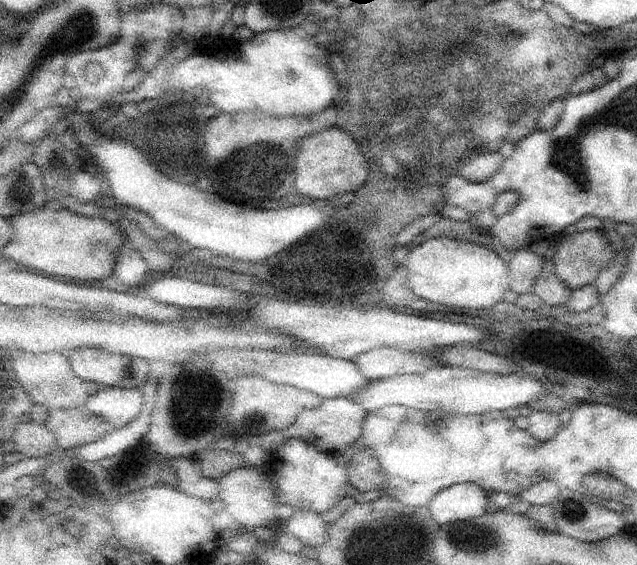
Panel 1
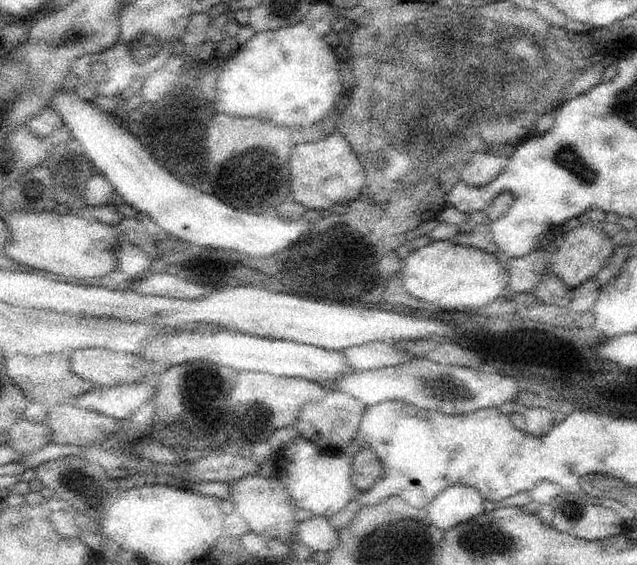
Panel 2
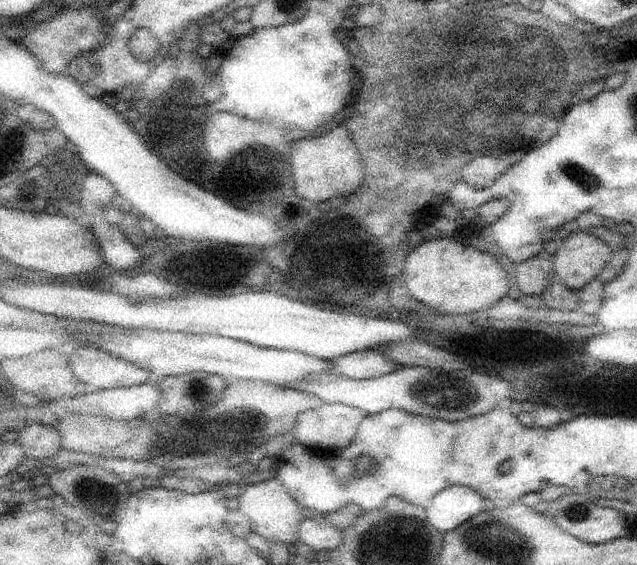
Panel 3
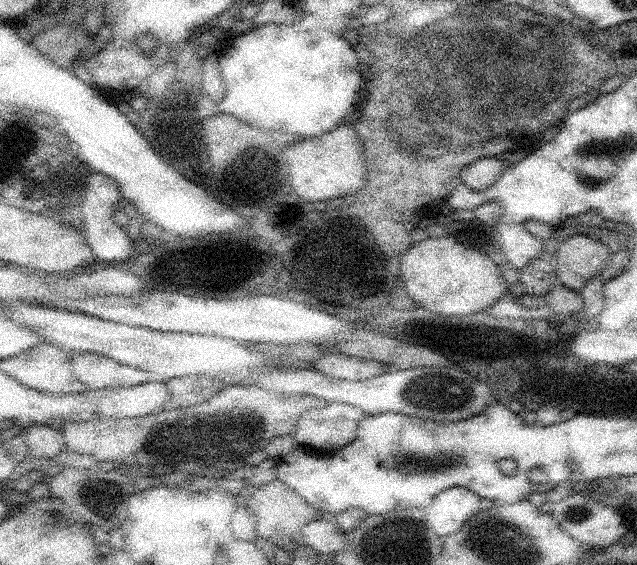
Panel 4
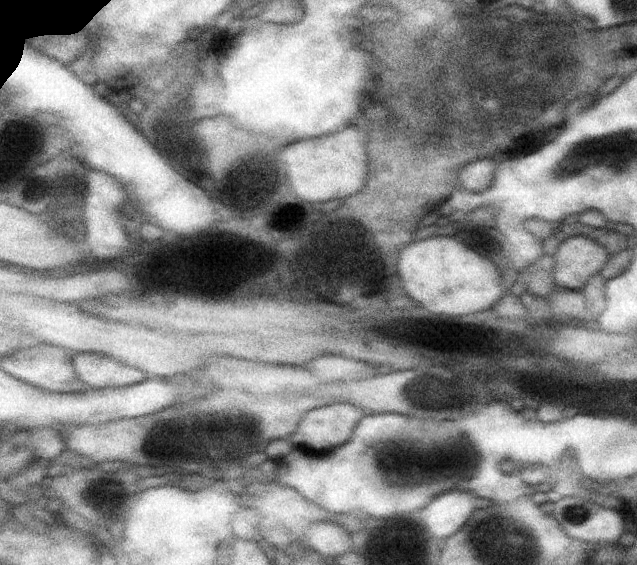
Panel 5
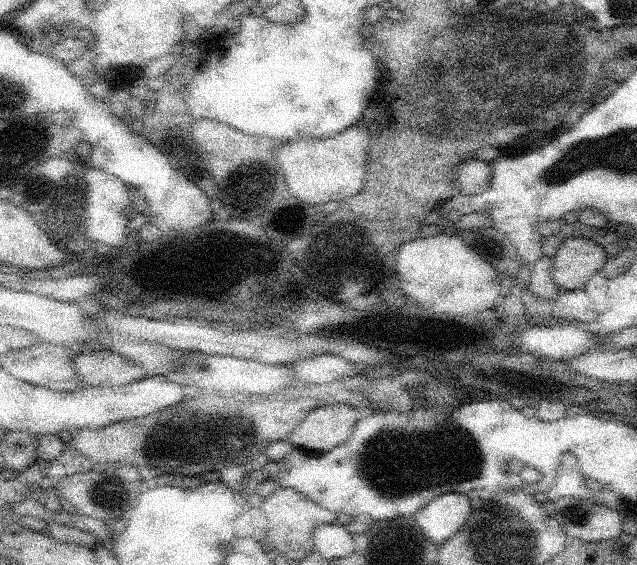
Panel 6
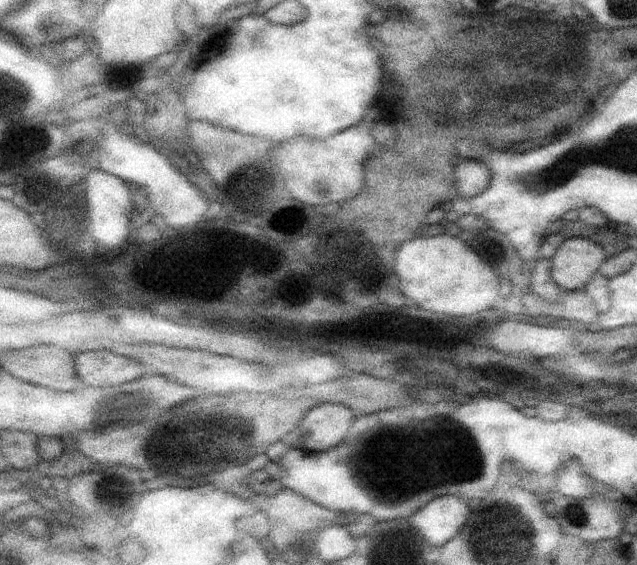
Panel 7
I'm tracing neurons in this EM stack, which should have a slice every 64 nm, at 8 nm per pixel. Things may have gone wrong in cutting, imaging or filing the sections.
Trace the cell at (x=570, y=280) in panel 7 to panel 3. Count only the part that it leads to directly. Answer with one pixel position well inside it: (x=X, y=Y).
(x=582, y=256)

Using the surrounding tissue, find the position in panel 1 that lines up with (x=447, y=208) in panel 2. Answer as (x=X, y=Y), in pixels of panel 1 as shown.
(x=447, y=203)

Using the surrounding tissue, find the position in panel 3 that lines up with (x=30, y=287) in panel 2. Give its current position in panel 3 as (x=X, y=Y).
(x=23, y=286)

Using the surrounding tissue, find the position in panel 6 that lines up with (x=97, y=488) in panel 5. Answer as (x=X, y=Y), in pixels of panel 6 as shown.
(x=97, y=488)

